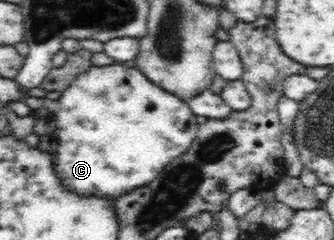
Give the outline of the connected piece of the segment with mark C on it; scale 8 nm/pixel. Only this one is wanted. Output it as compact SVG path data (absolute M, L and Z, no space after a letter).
M123 63L91 66L87 72L77 75L62 91L58 100L44 98L43 104L56 115L54 134L57 149L53 164L61 183L79 195L113 197L148 185L169 164L194 144L199 123L188 101L153 84L139 69Z

